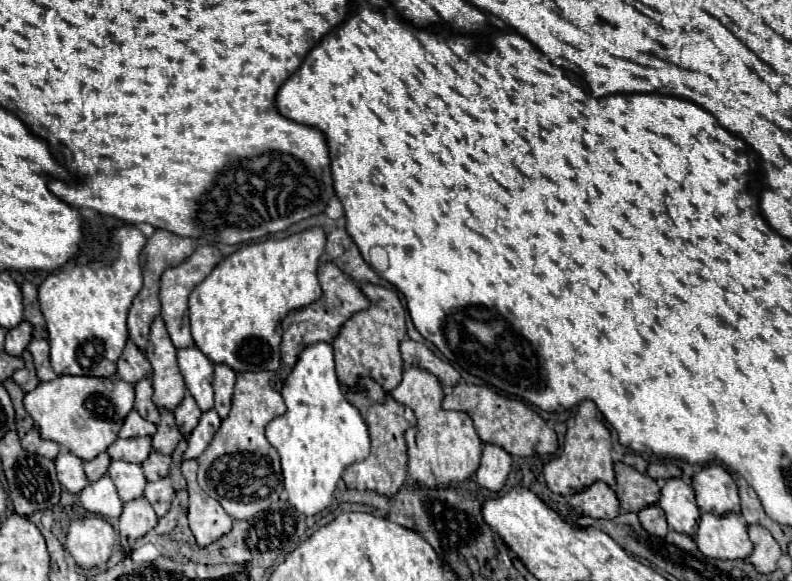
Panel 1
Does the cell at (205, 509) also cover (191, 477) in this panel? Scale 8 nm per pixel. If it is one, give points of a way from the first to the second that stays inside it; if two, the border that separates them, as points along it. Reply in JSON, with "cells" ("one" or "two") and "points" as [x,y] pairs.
{"cells":"one","points":[[192,494]]}

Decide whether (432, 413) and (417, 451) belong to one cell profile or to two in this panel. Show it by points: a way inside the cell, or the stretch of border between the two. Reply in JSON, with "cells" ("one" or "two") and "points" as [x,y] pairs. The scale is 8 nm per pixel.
{"cells":"one","points":[[419,452]]}

